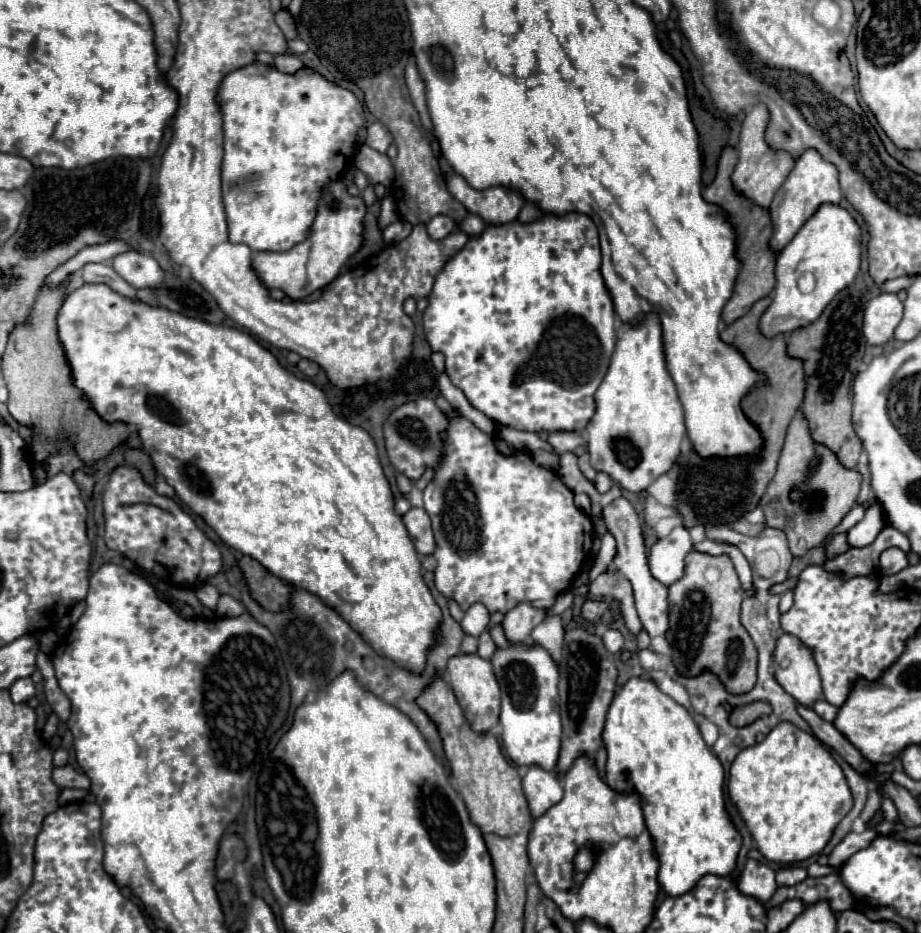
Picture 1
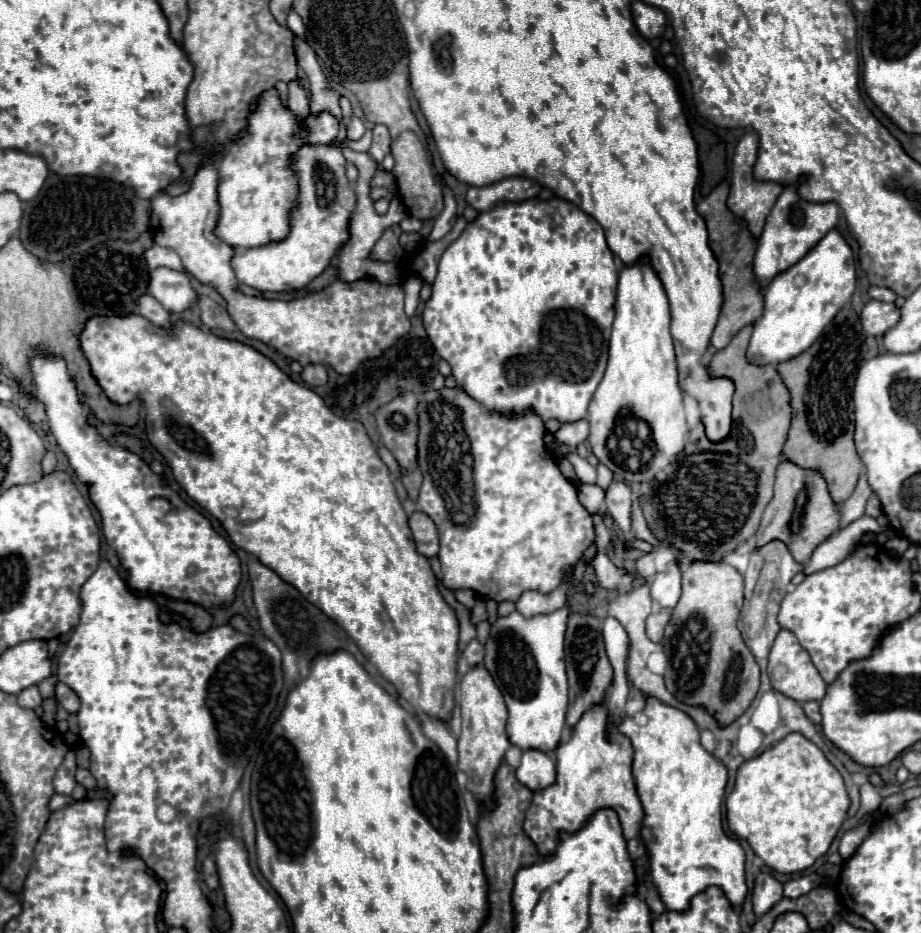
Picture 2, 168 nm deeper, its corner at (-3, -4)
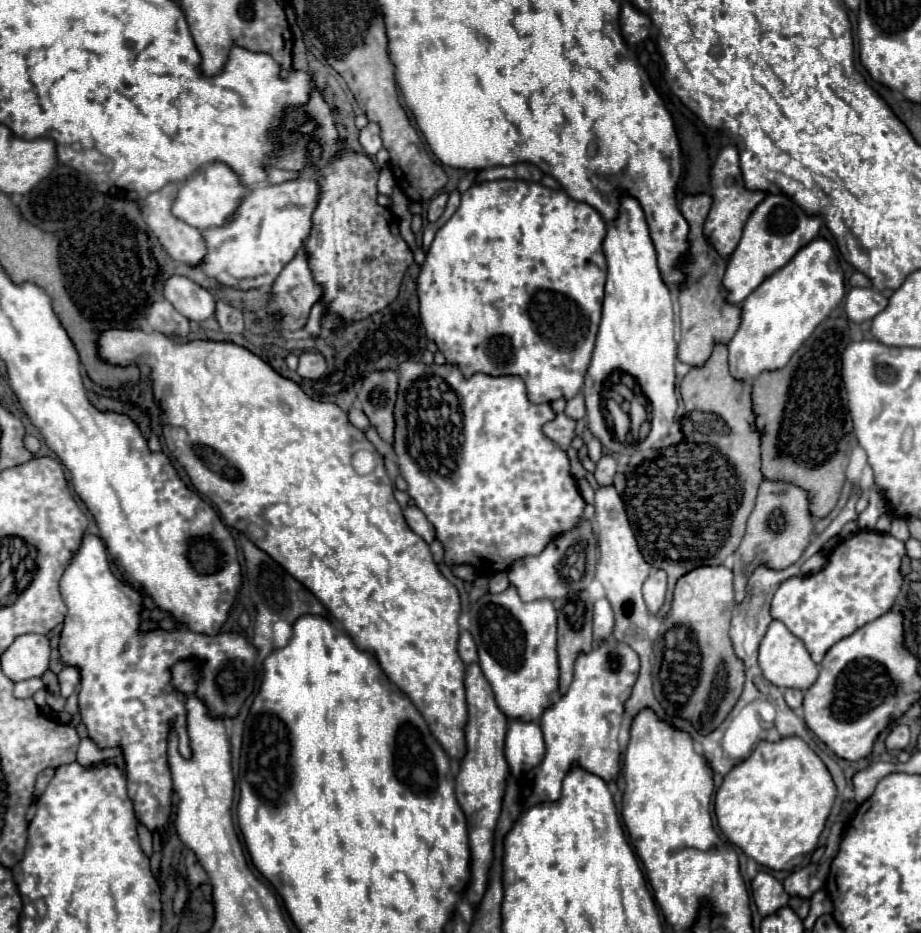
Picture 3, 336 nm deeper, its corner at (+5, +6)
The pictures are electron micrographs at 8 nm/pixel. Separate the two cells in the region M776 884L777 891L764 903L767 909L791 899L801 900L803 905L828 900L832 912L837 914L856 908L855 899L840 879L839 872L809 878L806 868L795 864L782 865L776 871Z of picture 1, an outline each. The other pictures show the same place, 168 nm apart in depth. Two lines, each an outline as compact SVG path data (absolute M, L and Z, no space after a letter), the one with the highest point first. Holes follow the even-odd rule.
M795 864L782 865L776 871L776 884L778 886L794 886L805 878L808 878L806 868Z
M839 872L829 873L819 878L808 877L794 886L778 886L775 894L764 905L767 909L771 909L791 899L801 900L803 905L828 900L832 912L837 914L856 908L855 899L840 879Z

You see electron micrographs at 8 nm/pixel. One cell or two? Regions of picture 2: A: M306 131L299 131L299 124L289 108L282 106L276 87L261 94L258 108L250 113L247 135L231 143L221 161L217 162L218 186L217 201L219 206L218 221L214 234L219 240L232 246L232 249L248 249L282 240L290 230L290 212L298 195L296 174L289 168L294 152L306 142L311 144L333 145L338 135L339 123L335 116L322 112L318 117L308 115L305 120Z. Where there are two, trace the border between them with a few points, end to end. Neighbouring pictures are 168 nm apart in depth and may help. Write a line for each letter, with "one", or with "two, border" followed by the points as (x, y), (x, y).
A: one

